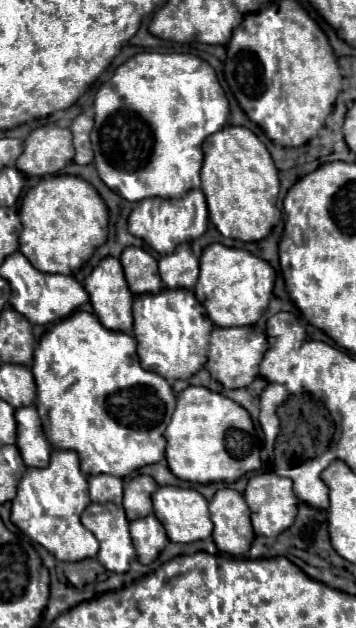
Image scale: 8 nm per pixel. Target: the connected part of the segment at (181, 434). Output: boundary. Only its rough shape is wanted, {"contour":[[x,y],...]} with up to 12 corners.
{"contour":[[206,387],[178,395],[170,471],[234,483],[260,467],[244,407]]}

